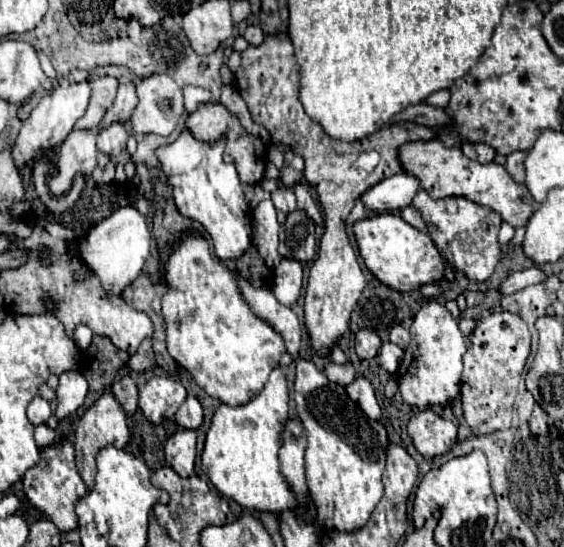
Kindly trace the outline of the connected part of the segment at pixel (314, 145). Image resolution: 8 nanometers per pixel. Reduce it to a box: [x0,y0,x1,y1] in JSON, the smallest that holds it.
[236,36,436,354]

